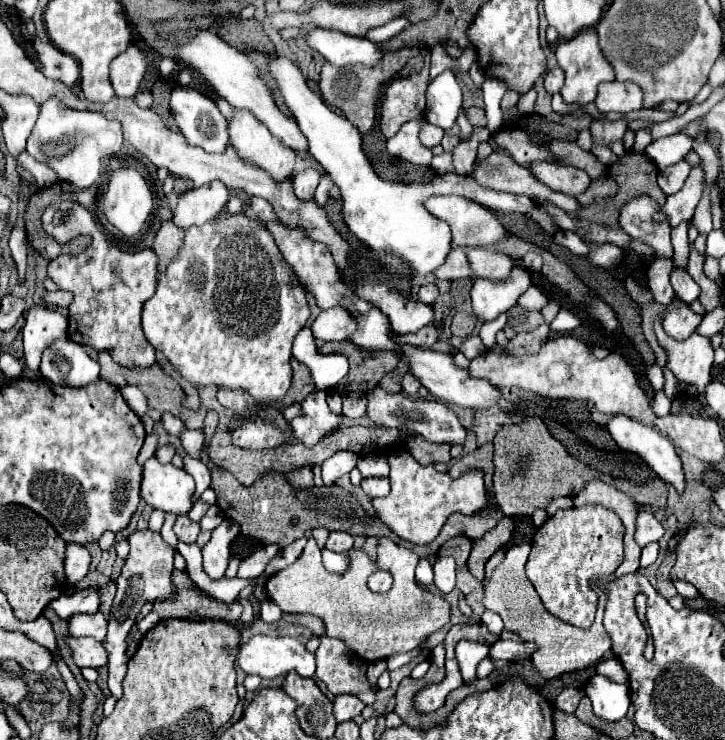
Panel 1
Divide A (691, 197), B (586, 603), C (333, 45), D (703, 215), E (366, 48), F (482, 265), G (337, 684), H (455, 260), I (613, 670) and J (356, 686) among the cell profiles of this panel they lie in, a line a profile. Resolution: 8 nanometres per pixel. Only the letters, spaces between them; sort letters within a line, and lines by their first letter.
A
B
C E
D
F
G J
H
I

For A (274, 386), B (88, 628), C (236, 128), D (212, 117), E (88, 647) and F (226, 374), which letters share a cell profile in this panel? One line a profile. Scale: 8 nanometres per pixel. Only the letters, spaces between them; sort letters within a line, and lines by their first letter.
A F
B
C
D
E

